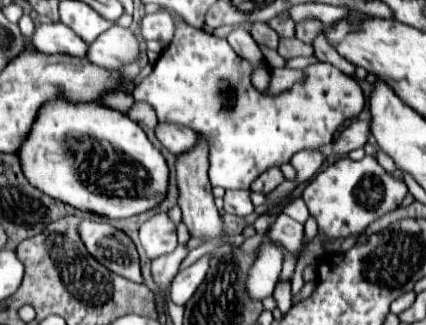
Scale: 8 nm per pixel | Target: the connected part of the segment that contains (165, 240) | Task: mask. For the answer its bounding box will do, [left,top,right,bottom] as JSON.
[139,213,177,259]

